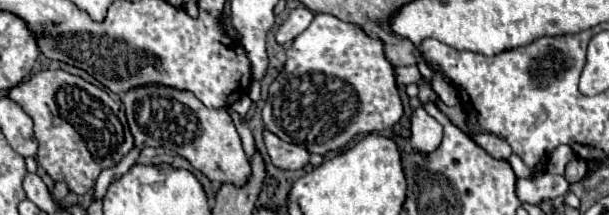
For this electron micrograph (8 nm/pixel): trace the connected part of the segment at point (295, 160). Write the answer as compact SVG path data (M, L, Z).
M265 131L265 145L273 165L279 169L301 169L309 163L309 153L303 147L285 143L271 131Z

